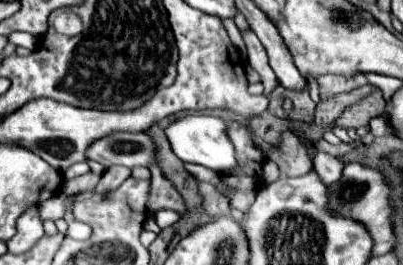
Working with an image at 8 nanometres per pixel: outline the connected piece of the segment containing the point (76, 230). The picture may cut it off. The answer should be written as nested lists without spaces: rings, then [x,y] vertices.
[[[69,196],[67,200],[67,211],[64,215],[64,219],[67,221],[68,230],[66,236],[73,239],[87,240],[92,235],[92,228],[82,222],[75,221],[73,217],[73,196]]]

